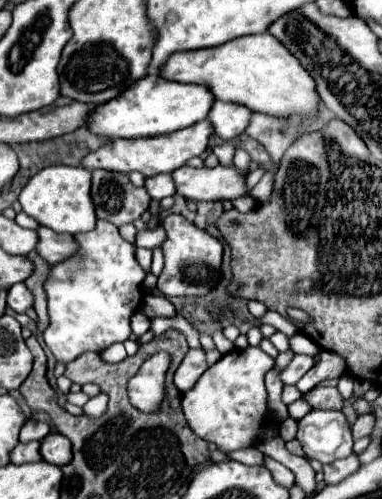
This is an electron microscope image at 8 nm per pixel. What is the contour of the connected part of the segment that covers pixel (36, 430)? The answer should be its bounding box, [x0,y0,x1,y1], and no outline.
[19,419,49,443]

